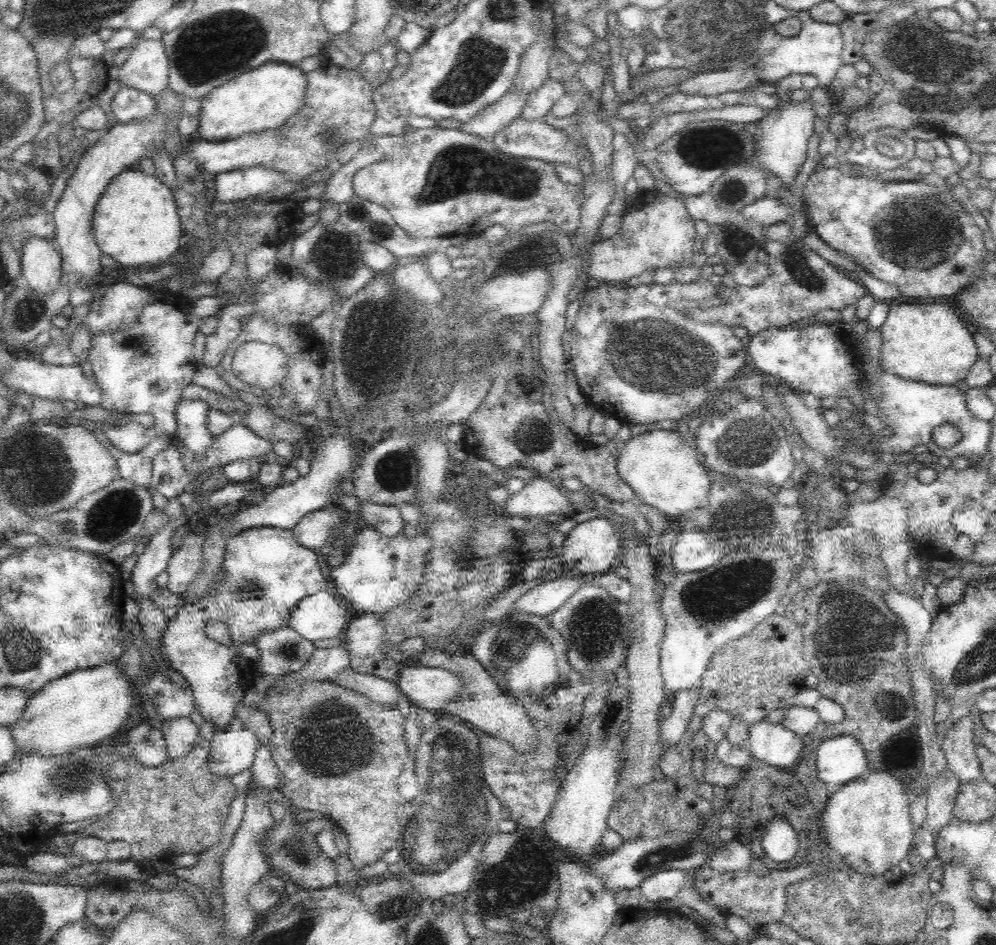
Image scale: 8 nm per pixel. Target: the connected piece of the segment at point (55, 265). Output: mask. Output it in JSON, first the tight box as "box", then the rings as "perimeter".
{"box":[21,237,62,294],"perimeter":[[[39,237],[30,238],[24,244],[21,262],[22,280],[27,282],[27,288],[33,294],[51,294],[60,287],[60,279],[62,279],[61,254],[56,252],[54,243],[50,242],[50,240]]]}

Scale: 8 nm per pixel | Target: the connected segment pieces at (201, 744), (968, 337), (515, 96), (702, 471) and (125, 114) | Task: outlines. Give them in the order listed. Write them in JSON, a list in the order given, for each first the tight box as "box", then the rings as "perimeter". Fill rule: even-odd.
[{"box":[79,728,237,872],"perimeter":[[[122,728],[110,738],[112,744],[99,746],[109,752],[107,784],[112,791],[114,808],[79,832],[100,838],[107,844],[116,840],[128,842],[133,862],[146,872],[171,871],[178,856],[200,855],[224,840],[227,814],[237,788],[231,778],[221,778],[208,769],[211,750],[208,739],[199,737],[184,758],[169,760],[161,766],[143,766],[129,752],[133,746],[130,746],[128,733]]]},{"box":[879,304,978,385],"perimeter":[[[892,304],[887,319],[879,329],[882,335],[882,365],[898,377],[934,385],[956,385],[966,379],[970,368],[978,362],[973,334],[956,312],[944,304]]]},{"box":[461,91,530,140],"perimeter":[[[508,91],[498,102],[478,111],[468,122],[462,123],[461,129],[476,137],[492,140],[493,136],[520,117],[520,112],[530,98],[529,93],[510,93]]]},{"box":[617,431,711,520],"perimeter":[[[646,431],[626,440],[625,446],[617,452],[618,474],[634,490],[637,501],[657,507],[664,516],[678,516],[668,518],[670,520],[680,520],[682,514],[689,515],[700,508],[710,492],[711,478],[700,455],[678,436],[678,432]]]},{"box":[111,88,157,123],"perimeter":[[[121,88],[112,98],[111,110],[120,123],[140,122],[155,113],[157,101],[144,91]]]}]

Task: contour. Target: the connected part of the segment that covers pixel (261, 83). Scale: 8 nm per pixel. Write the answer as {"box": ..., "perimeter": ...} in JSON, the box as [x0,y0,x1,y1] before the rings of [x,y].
{"box":[198,62,306,142],"perimeter":[[[268,62],[238,78],[232,78],[202,98],[198,132],[205,141],[218,142],[246,133],[274,129],[288,121],[304,104],[306,73],[298,65]]]}

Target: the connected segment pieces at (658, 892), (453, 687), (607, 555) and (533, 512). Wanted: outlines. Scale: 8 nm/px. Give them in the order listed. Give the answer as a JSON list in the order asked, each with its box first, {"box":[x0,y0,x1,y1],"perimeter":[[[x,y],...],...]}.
[{"box":[639,870,690,903],"perimeter":[[[663,870],[642,880],[639,887],[646,899],[658,903],[660,900],[672,900],[686,881],[690,881],[690,874],[683,870]]]},{"box":[398,663,464,711],"perimeter":[[[417,663],[400,668],[398,685],[411,705],[424,711],[444,709],[464,688],[462,679],[452,671]]]},{"box":[558,516,621,576],"perimeter":[[[598,516],[588,522],[577,524],[564,538],[564,544],[561,551],[558,553],[562,557],[562,561],[566,562],[565,568],[568,568],[570,574],[568,576],[582,576],[584,574],[595,574],[597,576],[602,573],[611,572],[614,566],[619,562],[621,552],[620,548],[620,533],[618,533],[618,524],[609,521],[606,517]]]},{"box":[498,476,572,517],"perimeter":[[[527,476],[525,486],[510,494],[505,505],[498,509],[500,514],[510,517],[537,517],[568,512],[572,502],[566,491],[559,489],[544,476]]]}]

